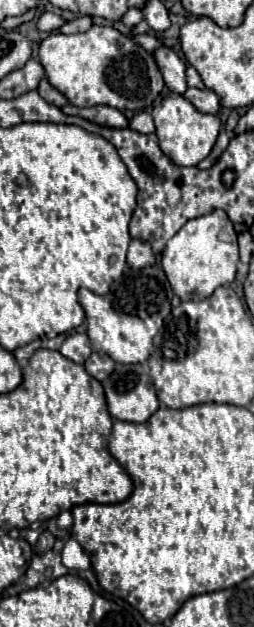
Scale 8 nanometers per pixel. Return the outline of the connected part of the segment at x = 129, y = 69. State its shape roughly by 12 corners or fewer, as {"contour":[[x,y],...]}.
{"contour":[[112,26],[54,32],[38,54],[74,106],[150,110],[154,54]]}

